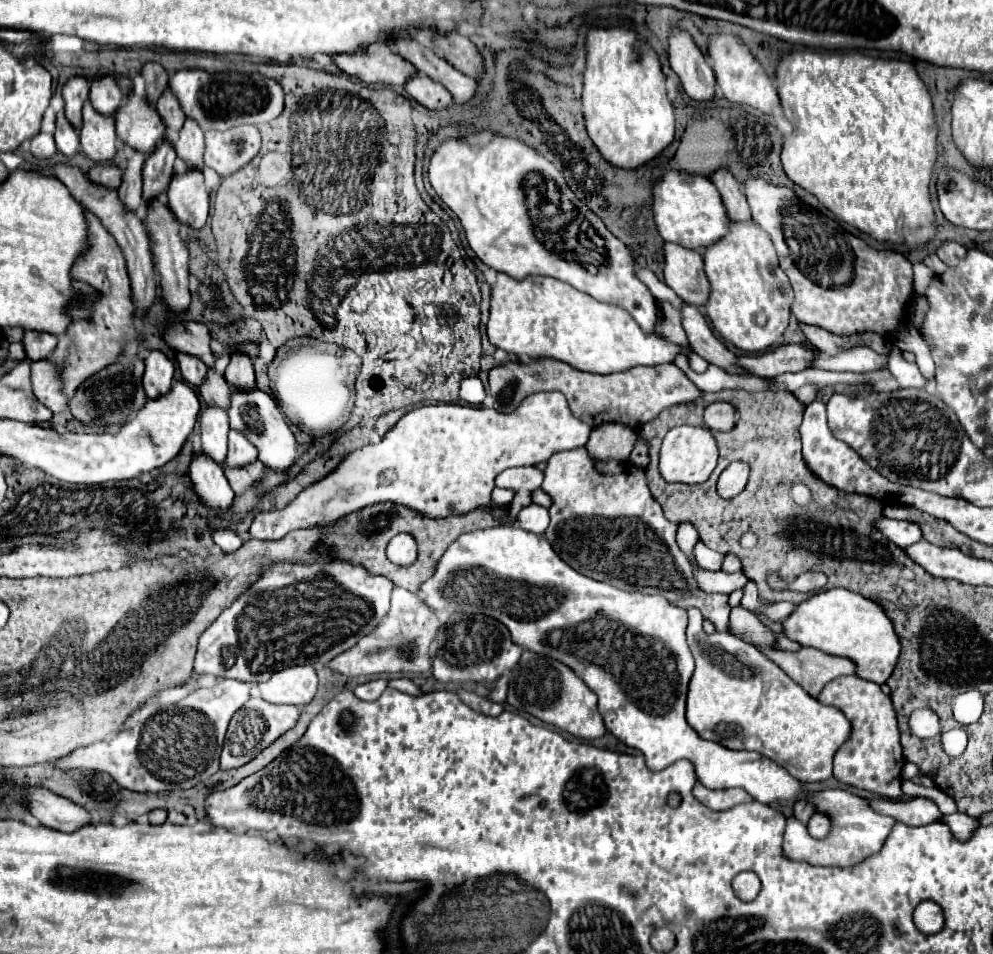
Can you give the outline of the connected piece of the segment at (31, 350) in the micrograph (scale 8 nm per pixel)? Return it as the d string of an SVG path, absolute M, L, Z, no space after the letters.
M26 332L22 338L24 350L26 350L26 358L32 362L38 360L46 360L54 348L56 348L58 338L50 336L50 334L42 334L42 332Z

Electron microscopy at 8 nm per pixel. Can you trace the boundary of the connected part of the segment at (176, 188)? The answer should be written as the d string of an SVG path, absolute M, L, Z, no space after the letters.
M186 170L184 174L172 176L168 188L168 206L178 222L188 224L194 230L206 224L208 192L200 170Z

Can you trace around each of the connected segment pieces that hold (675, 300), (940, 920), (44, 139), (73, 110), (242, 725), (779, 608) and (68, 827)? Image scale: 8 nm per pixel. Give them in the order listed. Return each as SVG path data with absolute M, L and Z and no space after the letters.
M636 264L636 270L634 270L634 272L636 272L638 278L648 286L648 290L652 292L652 296L654 296L657 301L668 301L681 313L683 306L681 299L679 299L675 292L668 288L664 282L660 282L660 280L650 272L650 270L640 268L638 264Z
M922 902L916 910L914 910L914 924L924 932L924 934L936 934L942 930L944 926L944 916L942 916L942 908L934 902Z
M36 134L32 140L30 140L30 152L38 158L38 160L50 160L54 154L56 154L56 144L54 144L54 138L50 134Z
M72 76L64 84L64 100L66 100L66 118L72 126L82 124L82 104L88 98L90 80L86 76Z
M250 698L246 702L246 706L234 714L234 718L228 726L224 750L220 754L220 768L230 770L230 768L238 768L238 766L248 764L264 748L268 748L276 738L280 738L284 732L294 728L294 724L298 722L298 716L300 716L298 706L278 706L278 704L270 704L262 698Z
M778 602L778 604L772 604L772 606L768 606L768 608L764 606L762 610L768 614L768 618L772 618L772 620L782 620L782 618L786 618L786 616L792 614L794 604L792 604L792 602Z
M28 790L28 804L32 816L44 826L60 832L74 832L92 822L92 816L82 806L68 802L50 790Z

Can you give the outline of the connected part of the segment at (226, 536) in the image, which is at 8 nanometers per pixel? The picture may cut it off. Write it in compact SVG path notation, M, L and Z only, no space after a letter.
M212 530L212 538L224 552L236 552L242 546L240 536L230 530Z

